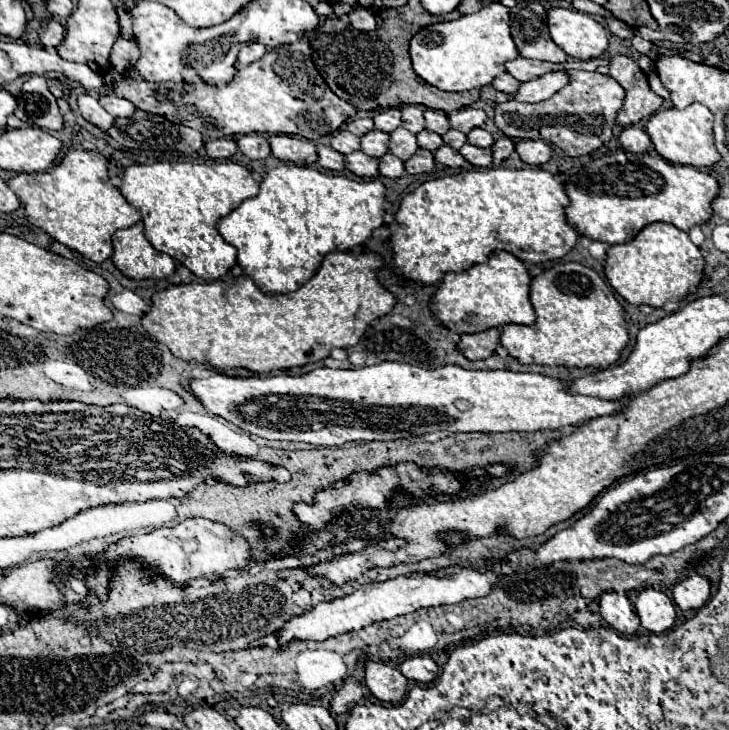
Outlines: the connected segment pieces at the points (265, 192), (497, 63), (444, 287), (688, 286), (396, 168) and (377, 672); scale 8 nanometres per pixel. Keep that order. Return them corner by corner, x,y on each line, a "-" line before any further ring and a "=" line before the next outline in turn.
282,164
268,172
260,184
258,196
246,198
236,210
218,222
218,232
238,250
238,264
250,278
254,278
260,290
266,294
286,294
308,282
330,252
346,252
366,242
370,234
384,224
384,194
386,188
380,180
356,182
308,166
=
494,2
476,14
466,14
452,22
422,28
410,42
410,56
416,74
424,82
436,86
438,90
464,92
488,86
498,74
504,72
504,64
520,54
510,34
508,8
=
496,250
484,264
476,264
460,274
448,272
430,302
430,310
436,314
440,324
458,334
484,332
504,324
532,324
536,314
530,302
530,280
532,278
520,258
=
652,222
644,226
634,240
608,248
604,274
610,286
626,302
634,306
648,304
652,308
662,308
668,302
682,300
690,290
700,286
704,264
700,248
692,244
686,232
666,222
=
386,152
378,162
380,162
380,166
378,166
380,174
386,178
400,178
404,172
404,162
390,152
=
372,660
366,662
366,686
378,700
390,704
400,702
406,694
406,684
408,680
402,676
398,668

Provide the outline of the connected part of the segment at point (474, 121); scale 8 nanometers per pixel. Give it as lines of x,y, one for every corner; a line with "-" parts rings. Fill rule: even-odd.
460,108
456,112
448,114
450,126
468,134
472,128
484,128
486,124
486,112
478,108

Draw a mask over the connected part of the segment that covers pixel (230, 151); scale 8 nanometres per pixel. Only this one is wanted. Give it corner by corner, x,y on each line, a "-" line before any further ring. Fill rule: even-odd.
220,138
220,140
208,140
204,144
206,148
206,154
214,160
228,160
232,158
236,152
238,152
238,146
234,140
230,138

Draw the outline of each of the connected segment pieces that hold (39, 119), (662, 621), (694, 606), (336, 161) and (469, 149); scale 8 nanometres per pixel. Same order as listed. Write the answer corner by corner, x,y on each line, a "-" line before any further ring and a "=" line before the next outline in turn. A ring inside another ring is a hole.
32,76
24,82
14,114
28,126
38,126
42,130
62,130
64,122
44,76
=
646,586
634,600
636,614
640,616
640,622
646,630
654,634
662,634
674,626
676,610
674,602
660,590
654,590
=
688,576
672,590
672,598
680,610
698,610
710,598
710,582
704,576
=
316,144
316,152
318,152
318,164
326,170
344,170
344,156
336,150
332,150
330,146
324,144
=
464,144
460,148
460,154
476,168
488,168
492,164
492,150
490,148
478,148
472,144

